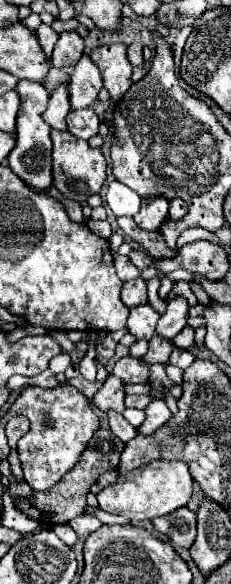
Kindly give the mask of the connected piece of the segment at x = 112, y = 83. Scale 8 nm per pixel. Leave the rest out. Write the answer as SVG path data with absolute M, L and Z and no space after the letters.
M111 44L91 52L91 60L101 70L103 84L109 90L113 104L117 104L133 84L131 82L133 66L127 60L125 48L127 48L125 44Z

